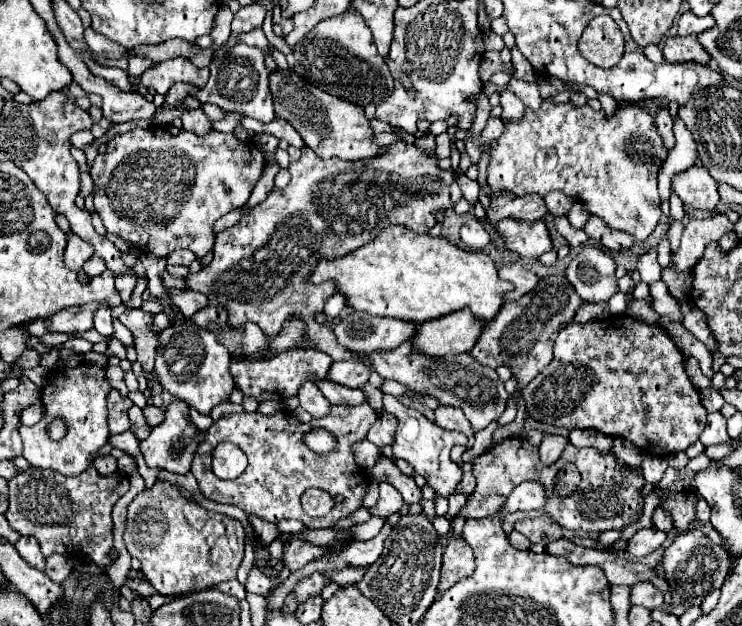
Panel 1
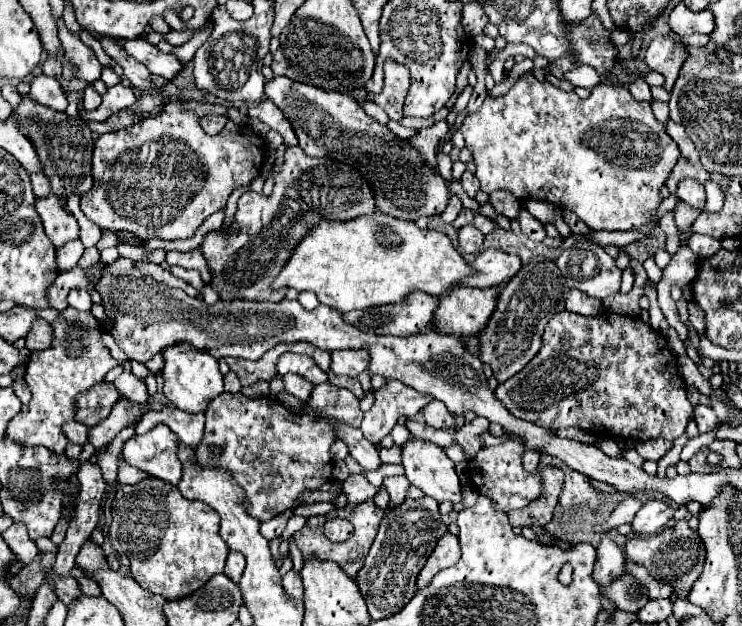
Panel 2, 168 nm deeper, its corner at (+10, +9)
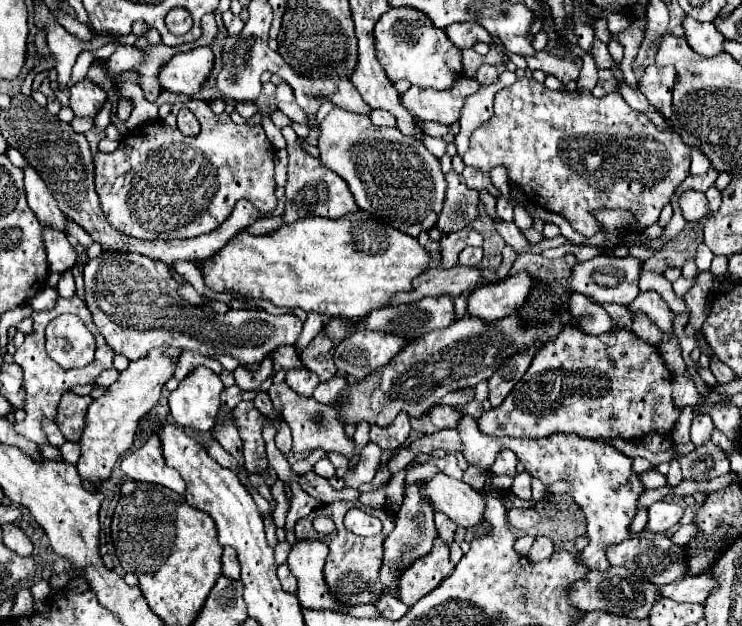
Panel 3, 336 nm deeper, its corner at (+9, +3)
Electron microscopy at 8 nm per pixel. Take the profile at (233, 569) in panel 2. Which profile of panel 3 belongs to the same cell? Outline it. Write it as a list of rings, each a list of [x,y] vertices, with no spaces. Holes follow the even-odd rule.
[[[223,548],[223,576],[231,578],[231,580],[239,580],[239,560],[235,556],[233,548]]]

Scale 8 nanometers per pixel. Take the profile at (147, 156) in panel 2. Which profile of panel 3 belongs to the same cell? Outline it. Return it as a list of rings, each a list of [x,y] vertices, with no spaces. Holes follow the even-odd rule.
[[[191,98],[189,108],[199,108],[201,134],[197,138],[183,136],[177,128],[177,112],[185,106],[183,102],[173,104],[165,122],[149,124],[143,128],[135,128],[129,132],[117,146],[115,152],[95,154],[95,188],[101,200],[101,208],[105,212],[107,222],[135,238],[143,240],[159,240],[159,236],[171,238],[195,238],[207,232],[213,232],[227,216],[231,216],[231,208],[237,200],[247,198],[259,212],[271,212],[277,206],[277,198],[273,194],[273,158],[275,148],[267,140],[261,126],[239,126],[229,114],[213,114],[205,100]]]

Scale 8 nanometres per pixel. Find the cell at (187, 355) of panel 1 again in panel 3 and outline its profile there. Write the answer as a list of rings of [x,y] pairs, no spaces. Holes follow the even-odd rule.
[[[199,366],[191,370],[169,394],[171,416],[183,428],[193,432],[207,432],[215,424],[215,414],[221,406],[219,394],[223,390],[219,374]]]

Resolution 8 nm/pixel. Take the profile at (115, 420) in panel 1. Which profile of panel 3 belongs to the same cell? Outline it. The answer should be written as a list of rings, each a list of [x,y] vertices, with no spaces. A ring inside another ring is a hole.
[[[67,392],[67,396],[63,396],[63,400],[59,402],[59,416],[55,422],[59,424],[61,432],[69,442],[81,440],[85,428],[85,414],[91,402],[91,396],[79,396],[73,392]]]

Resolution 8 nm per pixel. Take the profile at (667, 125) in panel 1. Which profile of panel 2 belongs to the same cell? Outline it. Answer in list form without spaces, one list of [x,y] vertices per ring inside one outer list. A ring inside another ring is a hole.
[[[634,76],[632,78],[632,82],[630,82],[630,86],[628,86],[628,90],[630,90],[630,94],[636,98],[636,100],[644,100],[644,102],[652,102],[652,94],[650,94],[650,88],[648,88],[648,84],[642,80],[642,78],[638,78],[638,76]]]

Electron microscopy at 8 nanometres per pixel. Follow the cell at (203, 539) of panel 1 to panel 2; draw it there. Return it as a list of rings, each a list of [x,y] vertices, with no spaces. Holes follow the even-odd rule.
[[[158,478],[126,484],[112,502],[108,538],[114,550],[128,556],[132,578],[164,600],[182,600],[224,570],[228,546],[218,534],[220,518],[204,502],[182,498],[180,490]]]

